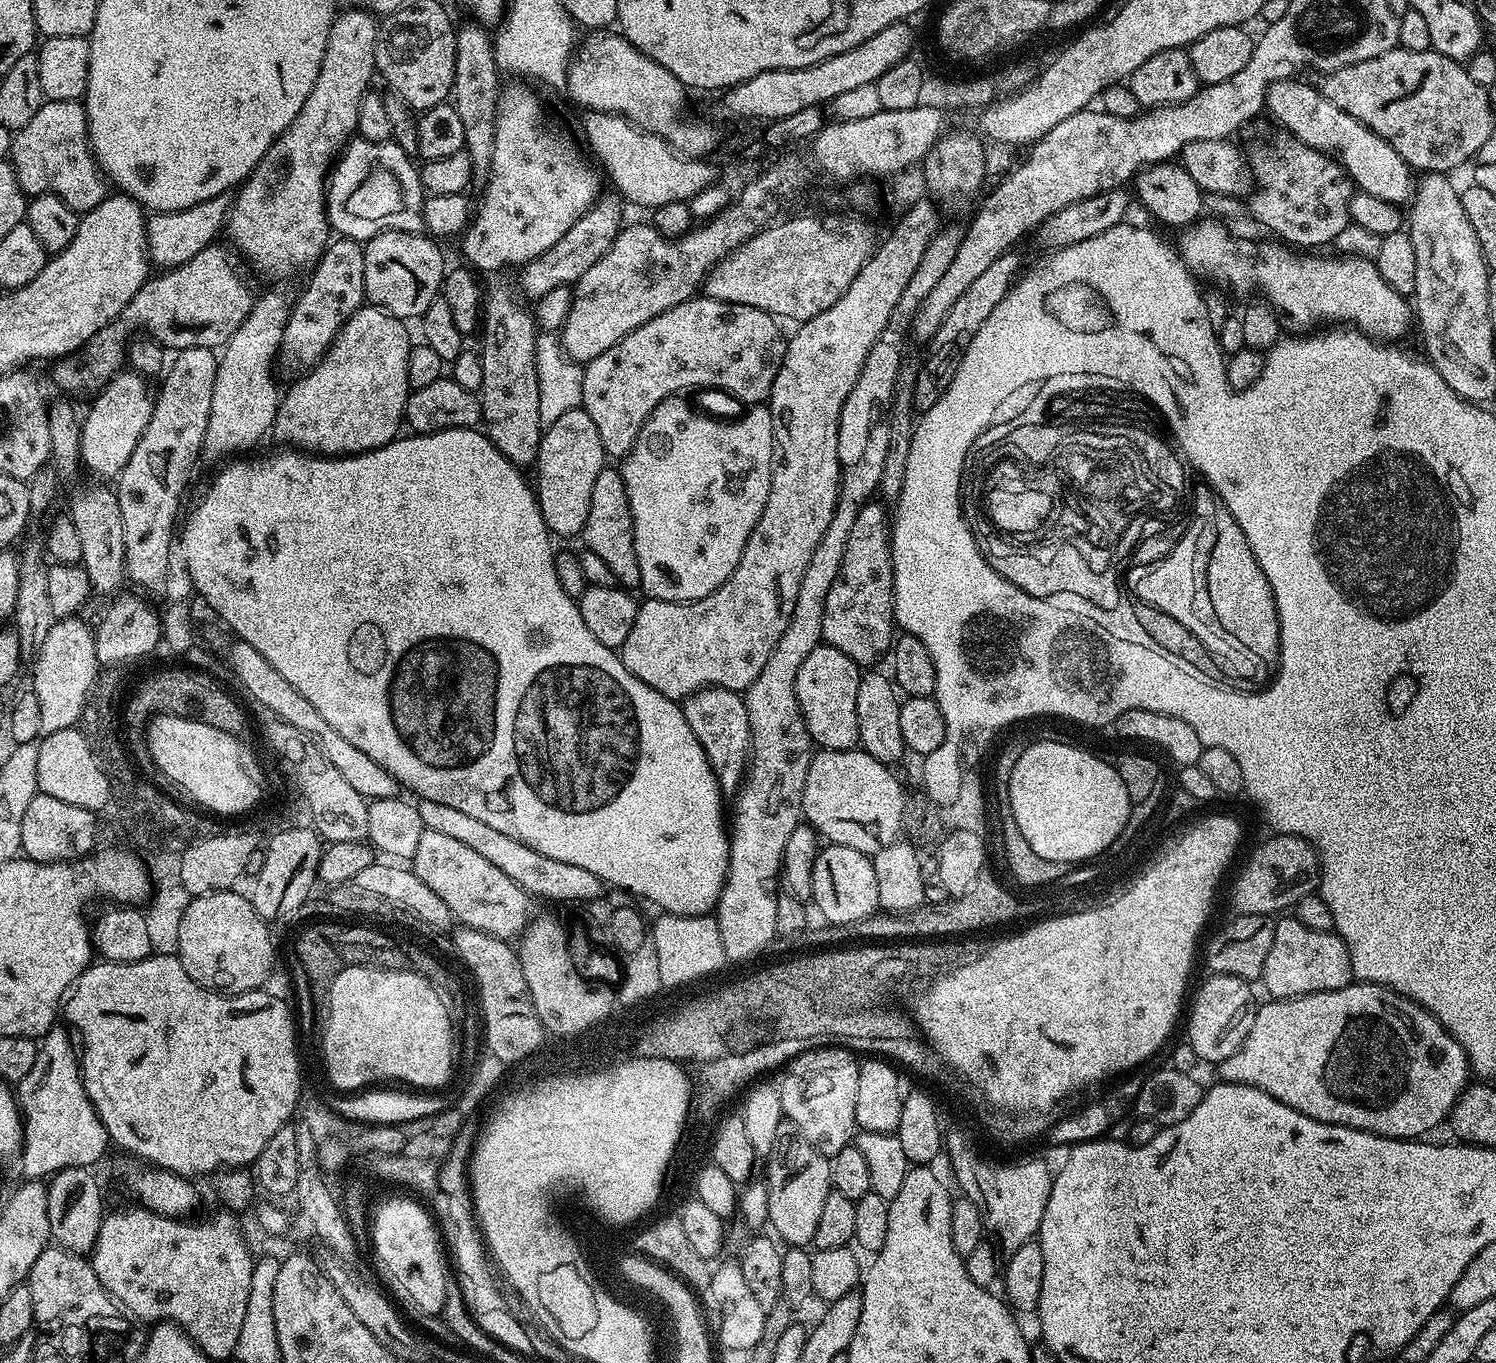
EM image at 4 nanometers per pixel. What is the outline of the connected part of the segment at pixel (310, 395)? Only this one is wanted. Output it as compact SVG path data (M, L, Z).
M365 306L357 310L353 316L345 322L342 330L337 334L335 342L328 348L318 363L303 373L304 376L288 393L286 391L279 397L279 408L276 414L276 422L274 425L274 435L281 440L281 445L291 446L296 450L303 450L321 456L356 456L360 452L369 452L375 448L386 446L392 440L397 439L401 435L402 425L405 423L404 407L408 401L408 393L410 387L408 385L407 366L408 359L414 347L414 340L408 337L409 325L405 321L399 320L397 316L392 316L389 312L383 312L381 308L375 306Z

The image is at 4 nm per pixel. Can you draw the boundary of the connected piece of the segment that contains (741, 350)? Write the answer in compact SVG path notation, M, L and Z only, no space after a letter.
M697 294L692 299L674 306L654 318L650 318L650 322L646 322L642 326L638 326L638 330L626 334L617 344L610 346L610 350L598 354L598 358L587 361L583 365L584 377L582 378L581 402L584 412L590 414L590 418L594 422L594 427L598 429L598 438L602 438L602 446L605 453L609 457L617 456L617 458L623 458L627 456L629 450L634 446L634 442L638 438L638 434L642 430L646 418L650 418L650 414L667 396L687 393L687 388L717 388L718 391L725 392L726 395L733 396L736 400L741 400L744 406L763 405L767 401L770 390L774 386L774 378L782 366L782 358L784 357L786 332L783 332L779 326L781 327L777 317L772 316L768 312L758 310L754 306L742 306L734 302L722 302L703 294Z

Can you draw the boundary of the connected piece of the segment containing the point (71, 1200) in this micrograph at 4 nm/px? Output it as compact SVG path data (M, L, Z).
M64 1168L47 1181L46 1206L50 1209L50 1234L59 1247L91 1253L106 1215L104 1196L92 1168Z

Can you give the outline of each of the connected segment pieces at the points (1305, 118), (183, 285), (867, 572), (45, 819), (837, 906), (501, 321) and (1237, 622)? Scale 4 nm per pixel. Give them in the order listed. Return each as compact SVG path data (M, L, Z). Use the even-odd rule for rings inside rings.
M1300 78L1274 82L1268 87L1264 107L1267 115L1272 115L1287 135L1337 160L1359 191L1374 194L1374 198L1393 206L1404 206L1411 201L1414 172L1400 157L1398 150L1374 134L1374 130L1346 114L1346 110L1334 106L1334 102L1323 96L1315 83L1303 84Z
M213 242L206 246L206 250L198 250L198 254L190 258L190 262L161 271L159 273L161 276L153 275L138 290L138 294L130 298L126 310L122 310L119 318L110 321L102 330L98 330L98 334L94 334L94 338L84 345L82 355L73 354L55 361L53 368L56 369L52 372L53 382L64 392L89 392L89 394L99 392L116 377L117 372L125 367L126 349L130 343L130 337L136 334L131 332L136 332L139 328L148 328L147 335L164 350L170 350L170 348L171 350L223 349L228 339L242 326L242 322L246 321L254 303L254 293L252 294L252 288L244 277L244 268L240 265L241 257L231 247L228 248L223 248L220 242Z
M869 502L860 508L858 518L854 521L853 528L850 529L850 538L846 538L846 554L842 554L842 566L838 570L838 578L834 578L834 586L830 586L830 594L826 594L826 610L822 614L822 634L823 643L834 646L834 650L842 650L846 658L861 666L876 666L880 659L889 655L894 643L894 597L892 595L892 546L890 543L890 516L884 513L883 503Z
M39 791L23 815L20 852L27 859L43 864L82 860L97 847L96 816L93 809L70 806L70 802L61 802L58 798L50 798L50 794Z
M825 843L819 849L814 858L812 867L812 898L811 903L828 919L827 923L832 926L853 924L867 916L877 915L880 908L877 875L874 874L872 865L873 857L867 852L850 850L850 846L838 846L837 844Z
M512 288L494 289L489 296L487 293L482 304L484 341L478 346L482 364L482 384L478 391L480 414L483 431L492 445L511 464L532 466L536 463L542 435L538 418L538 375L535 370L538 329L533 309L527 303L520 304L521 297L517 289Z
M1216 506L1212 512L1212 524L1216 532L1212 536L1214 550L1210 550L1210 562L1206 566L1206 586L1210 588L1210 606L1219 613L1221 633L1229 641L1248 651L1261 665L1275 665L1280 659L1280 615L1276 609L1274 590L1242 534L1242 526L1228 509Z

